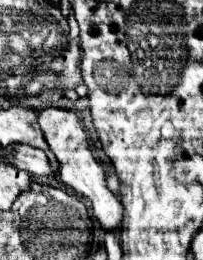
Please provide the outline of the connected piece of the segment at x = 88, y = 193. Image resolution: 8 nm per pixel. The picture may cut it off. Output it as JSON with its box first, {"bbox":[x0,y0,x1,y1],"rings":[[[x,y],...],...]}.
{"bbox":[38,106,122,236],"rings":[[[52,106],[50,108],[42,108],[40,114],[38,114],[38,124],[42,128],[42,134],[44,134],[50,150],[52,150],[52,154],[60,162],[58,174],[60,174],[62,182],[68,188],[72,188],[80,196],[86,196],[92,202],[94,216],[100,222],[100,228],[104,232],[120,236],[120,232],[122,232],[120,230],[120,224],[122,224],[122,202],[118,202],[118,196],[108,190],[106,172],[104,172],[102,164],[94,158],[92,148],[90,148],[90,140],[88,140],[88,130],[84,128],[84,124],[76,116],[76,112],[64,110],[64,108],[52,108]]]}

